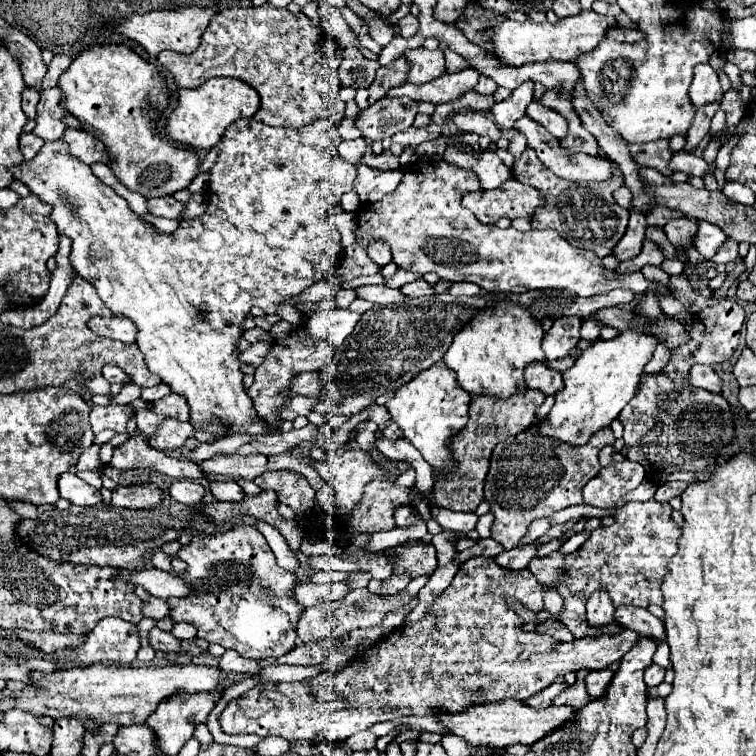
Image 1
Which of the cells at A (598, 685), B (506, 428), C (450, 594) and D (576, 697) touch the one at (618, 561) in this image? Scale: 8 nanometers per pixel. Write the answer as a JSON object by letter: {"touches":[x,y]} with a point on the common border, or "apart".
{"A":"apart","B":"apart","C":{"touches":[535,577]},"D":"apart"}

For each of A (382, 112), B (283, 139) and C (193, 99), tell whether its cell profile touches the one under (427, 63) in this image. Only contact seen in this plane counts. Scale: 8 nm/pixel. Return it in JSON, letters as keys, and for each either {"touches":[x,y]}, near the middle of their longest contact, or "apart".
{"A":"apart","B":"apart","C":"apart"}

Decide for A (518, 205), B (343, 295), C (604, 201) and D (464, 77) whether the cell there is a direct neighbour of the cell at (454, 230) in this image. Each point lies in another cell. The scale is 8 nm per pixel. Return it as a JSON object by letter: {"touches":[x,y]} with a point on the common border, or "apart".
{"A":{"touches":[471,210]},"B":"apart","C":{"touches":[568,241]},"D":"apart"}

